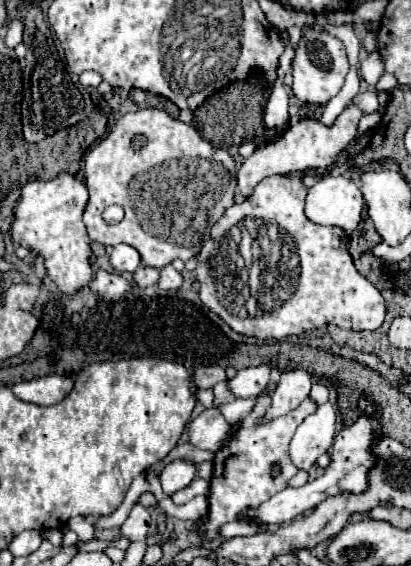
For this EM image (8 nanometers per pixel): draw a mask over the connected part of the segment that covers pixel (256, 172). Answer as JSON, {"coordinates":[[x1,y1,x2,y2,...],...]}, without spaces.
{"coordinates":[[350,104,342,110,342,114,334,120,332,126,322,124,318,118,306,118,294,122,276,142,266,144,262,148,256,148,252,156,248,156,240,170,238,170,238,188,244,198,250,198,254,188,268,176,280,174,288,176,294,172,306,172,306,170,326,170,332,166,342,150,348,148,350,142,358,138,358,122,362,118,362,110,358,104]]}

